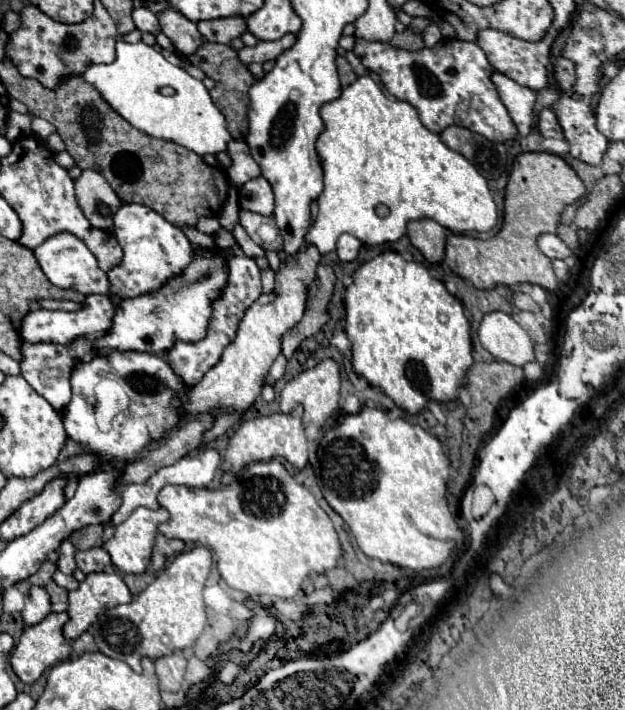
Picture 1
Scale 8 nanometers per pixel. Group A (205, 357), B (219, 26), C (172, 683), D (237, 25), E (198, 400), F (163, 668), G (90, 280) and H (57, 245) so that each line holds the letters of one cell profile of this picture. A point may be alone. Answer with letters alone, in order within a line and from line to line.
A
B D
C F
E
G H

